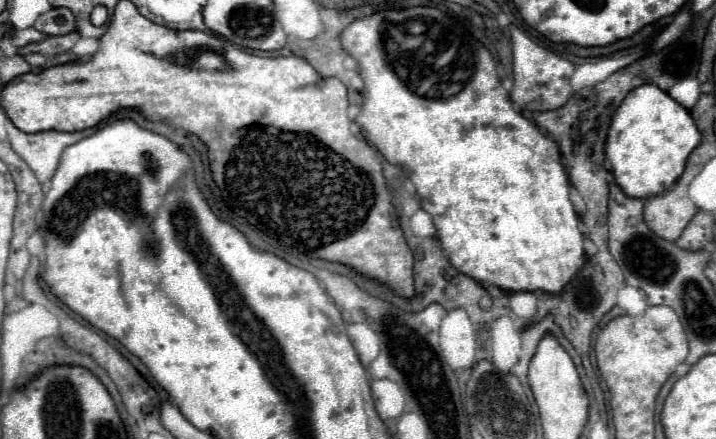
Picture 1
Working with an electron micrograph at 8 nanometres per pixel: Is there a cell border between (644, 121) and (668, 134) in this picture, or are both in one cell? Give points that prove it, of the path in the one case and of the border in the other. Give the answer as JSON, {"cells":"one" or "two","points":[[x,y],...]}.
{"cells":"one","points":[[662,126],[672,118],[670,131]]}

